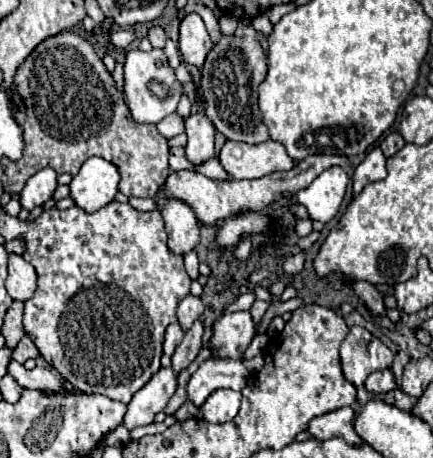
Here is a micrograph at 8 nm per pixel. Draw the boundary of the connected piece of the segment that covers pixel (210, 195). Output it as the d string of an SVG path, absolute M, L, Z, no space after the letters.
M310 155L302 161L298 161L294 165L294 169L290 169L290 171L270 173L266 177L252 179L252 181L236 181L236 179L216 181L216 179L208 179L196 171L176 171L176 173L170 173L164 189L166 189L168 197L176 197L176 199L188 203L196 211L196 217L200 223L216 225L218 221L224 221L228 217L234 217L234 215L246 213L246 211L266 211L266 205L270 205L270 201L276 201L278 193L282 193L282 191L298 193L298 189L304 189L306 185L310 185L330 165L344 167L346 163L348 163L346 157Z

